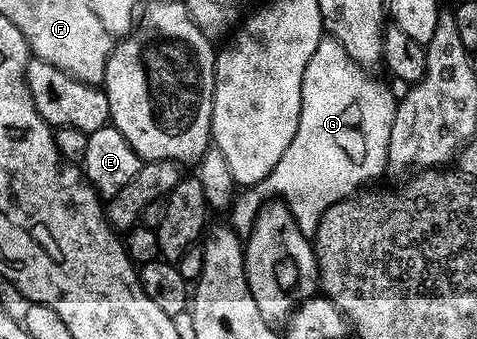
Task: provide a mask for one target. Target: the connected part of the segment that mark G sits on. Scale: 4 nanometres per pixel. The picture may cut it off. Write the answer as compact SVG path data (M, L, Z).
M327 36L321 37L318 48L314 48L314 56L310 56L310 64L306 64L306 72L302 76L302 108L298 132L294 132L290 148L282 152L282 160L274 164L271 172L257 186L241 189L230 207L230 225L237 234L251 234L256 213L260 211L265 200L282 199L290 208L300 231L309 236L315 235L322 216L334 203L341 202L343 198L353 197L361 188L367 187L364 185L371 178L385 173L388 164L390 124L394 124L398 98L382 83L375 82L372 78L364 79L364 74L365 71L350 58L342 44Z

